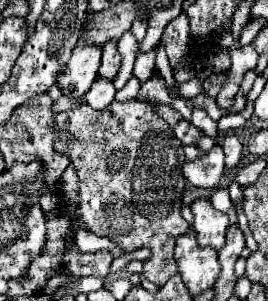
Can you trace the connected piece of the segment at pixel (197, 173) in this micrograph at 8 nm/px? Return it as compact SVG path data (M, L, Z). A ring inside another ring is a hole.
M213 146L205 158L187 162L183 166L183 170L185 170L185 178L193 186L215 188L225 174L225 154L223 154L221 146Z

